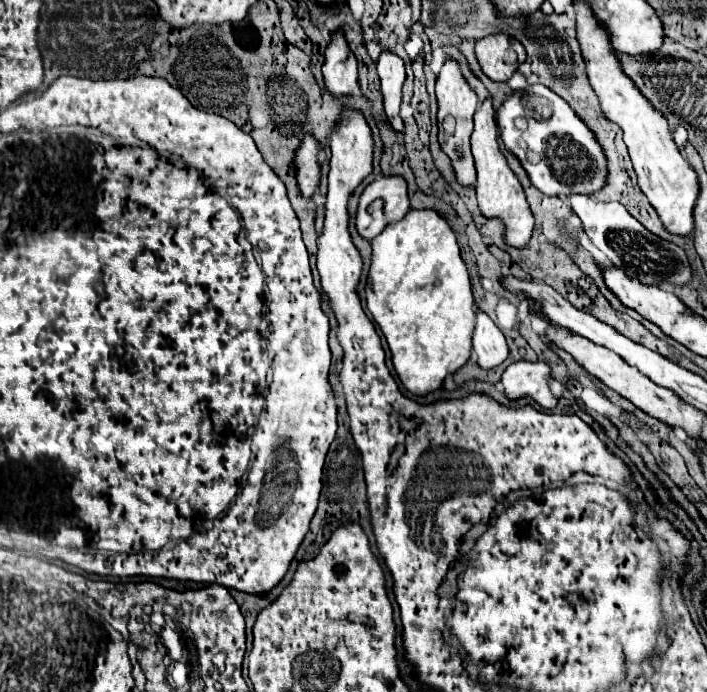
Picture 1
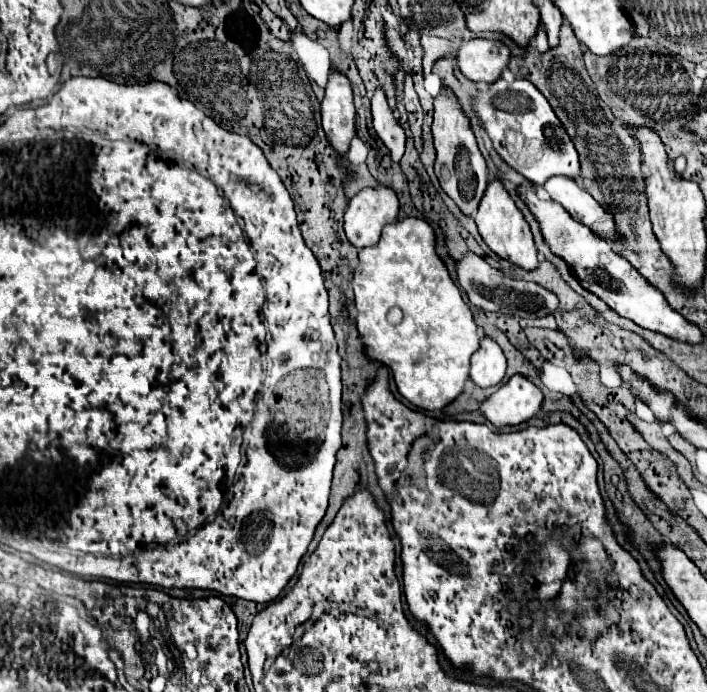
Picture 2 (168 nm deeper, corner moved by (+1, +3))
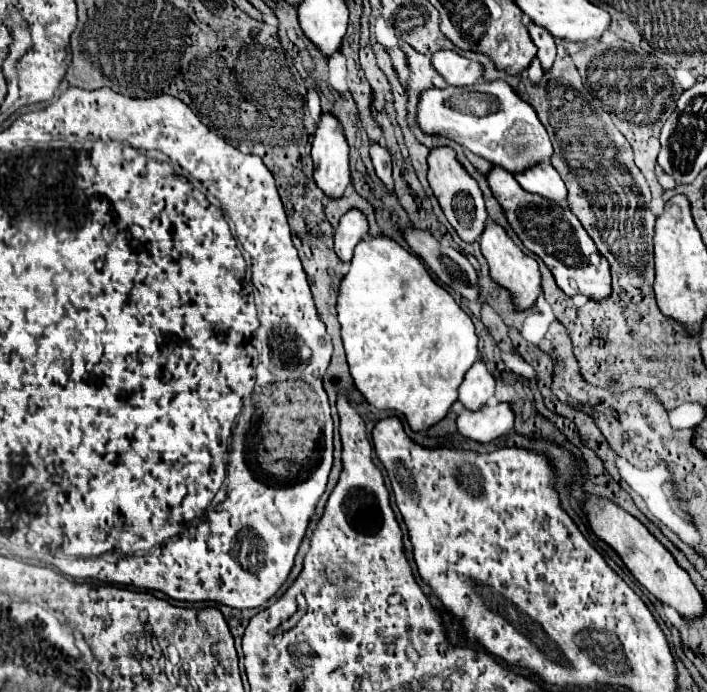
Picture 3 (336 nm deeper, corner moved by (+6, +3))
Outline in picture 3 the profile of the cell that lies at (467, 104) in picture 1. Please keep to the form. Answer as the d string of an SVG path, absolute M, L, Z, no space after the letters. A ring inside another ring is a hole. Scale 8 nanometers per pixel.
M449 145L433 147L429 151L427 163L429 163L429 185L441 205L445 217L449 219L449 223L461 235L463 241L477 241L483 227L485 227L485 221L487 221L487 209L485 209L485 201L483 201L483 193L479 189L479 183L457 161L457 153Z

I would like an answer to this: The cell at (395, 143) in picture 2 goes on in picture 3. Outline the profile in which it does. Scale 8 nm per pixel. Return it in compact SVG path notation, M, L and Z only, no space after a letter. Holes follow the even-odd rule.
M371 143L371 159L375 173L379 179L387 185L387 189L393 189L393 177L391 177L391 151L379 143Z

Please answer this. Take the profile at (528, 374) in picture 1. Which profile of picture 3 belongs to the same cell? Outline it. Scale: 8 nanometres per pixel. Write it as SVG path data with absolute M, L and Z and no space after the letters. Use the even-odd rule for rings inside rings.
M487 403L485 409L477 409L477 413L465 409L457 417L457 429L461 435L489 443L503 437L507 431L513 429L515 413L511 405L505 403Z

